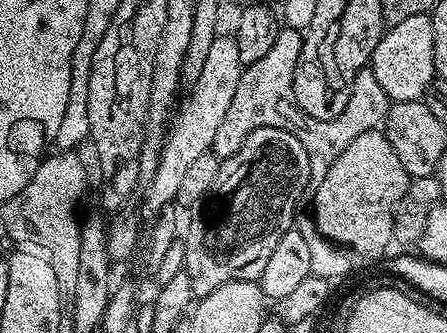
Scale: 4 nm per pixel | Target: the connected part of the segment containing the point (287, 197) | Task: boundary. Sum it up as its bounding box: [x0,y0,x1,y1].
[183,129,309,296]

